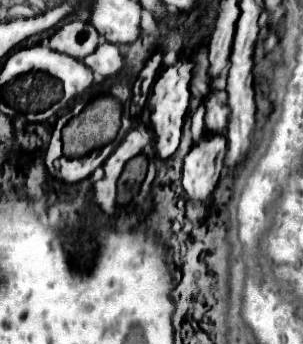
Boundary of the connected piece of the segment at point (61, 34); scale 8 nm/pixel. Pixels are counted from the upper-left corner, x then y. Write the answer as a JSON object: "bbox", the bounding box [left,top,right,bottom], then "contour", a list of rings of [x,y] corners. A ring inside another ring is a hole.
{"bbox":[48,21,100,59],"contour":[[[68,21],[48,37],[54,51],[72,55],[76,59],[90,55],[96,49],[98,39],[100,37],[96,29],[92,25],[86,25],[84,21]]]}

